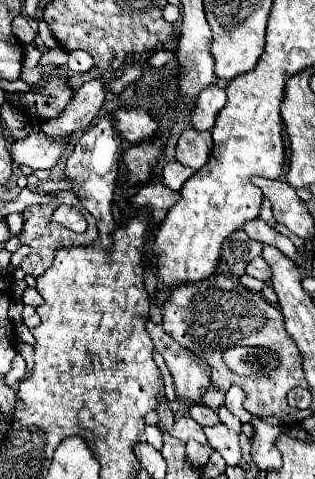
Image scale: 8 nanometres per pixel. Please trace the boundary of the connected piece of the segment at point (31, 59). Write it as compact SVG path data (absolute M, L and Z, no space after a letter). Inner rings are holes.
M28 44L26 48L24 48L24 64L26 66L36 66L38 62L40 62L40 58L42 58L42 50L38 48L38 46L32 46L32 44Z

